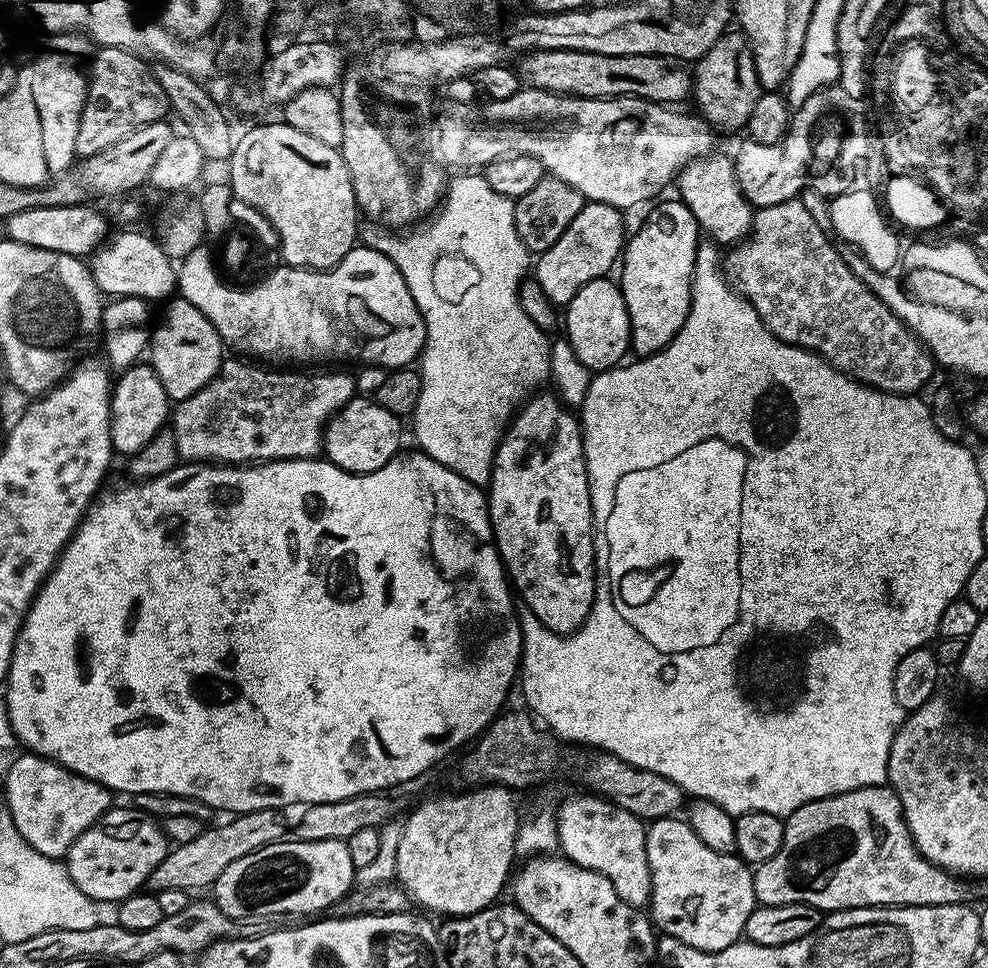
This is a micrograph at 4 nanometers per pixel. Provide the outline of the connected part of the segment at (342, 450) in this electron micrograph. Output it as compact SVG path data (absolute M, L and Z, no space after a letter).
M364 394L353 396L346 406L336 411L324 430L322 452L326 459L347 472L373 472L382 470L401 451L401 417L377 404Z

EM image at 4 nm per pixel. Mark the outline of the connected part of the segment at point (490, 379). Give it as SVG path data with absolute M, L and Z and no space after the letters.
M456 174L453 176L456 177L453 180L451 177L447 181L444 199L439 205L434 219L427 226L424 226L429 226L429 228L421 227L419 230L409 231L407 233L409 236L404 237L404 234L393 234L391 231L381 230L376 226L368 226L365 232L363 229L362 240L367 247L377 248L382 254L386 254L386 258L390 258L390 262L394 262L394 266L398 266L402 278L406 278L406 286L410 286L410 294L414 298L414 302L418 306L426 326L424 351L418 360L420 374L418 406L410 417L411 423L414 422L414 434L418 442L417 447L427 453L428 456L434 458L435 461L455 470L467 481L484 488L487 487L489 479L492 477L493 458L496 456L497 446L500 443L504 429L511 424L512 417L516 415L521 405L539 389L536 387L543 380L545 382L549 379L552 345L549 333L539 329L530 320L529 315L522 308L522 302L519 298L520 284L523 283L530 272L530 253L528 247L522 242L522 238L518 238L518 230L514 222L515 203L510 198L498 194L498 190L491 189L483 174Z

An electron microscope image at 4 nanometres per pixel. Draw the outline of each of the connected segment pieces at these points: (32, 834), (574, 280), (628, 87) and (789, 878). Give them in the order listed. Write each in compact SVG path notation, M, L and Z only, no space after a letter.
M23 755L9 766L8 777L4 780L4 796L8 799L6 811L12 816L14 826L18 826L18 834L22 834L38 854L67 857L76 839L113 807L113 793L98 782L71 772L44 756Z
M585 203L584 209L566 226L566 231L550 250L534 260L534 278L555 306L567 306L586 282L605 279L617 267L626 243L625 213L609 204Z
M542 50L530 52L523 57L518 67L519 75L525 85L541 88L547 92L556 92L560 96L581 96L595 100L613 100L619 96L633 96L643 100L653 100L655 104L679 105L679 100L688 100L692 90L692 77L687 67L669 62L662 56L611 56L610 54L590 54L582 50Z
M877 786L874 788L855 788L849 792L843 792L837 796L827 796L814 802L806 802L798 810L794 810L784 820L784 837L782 846L774 858L770 858L755 869L754 879L756 882L756 899L760 904L770 906L782 906L783 904L809 904L819 908L821 913L840 912L844 908L878 908L881 906L907 906L917 904L918 906L942 906L943 904L962 904L971 901L972 888L967 879L959 875L939 868L936 864L931 864L926 857L916 848L916 843L912 840L912 835L908 829L908 824L904 820L904 811L900 805L900 799L888 786Z

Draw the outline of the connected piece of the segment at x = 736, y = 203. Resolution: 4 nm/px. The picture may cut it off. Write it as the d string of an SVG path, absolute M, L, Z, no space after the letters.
M716 150L692 160L676 177L674 188L680 191L677 192L678 199L688 207L690 214L694 214L701 233L711 243L717 246L731 246L748 235L754 209L738 186L736 166L731 155L723 156Z

